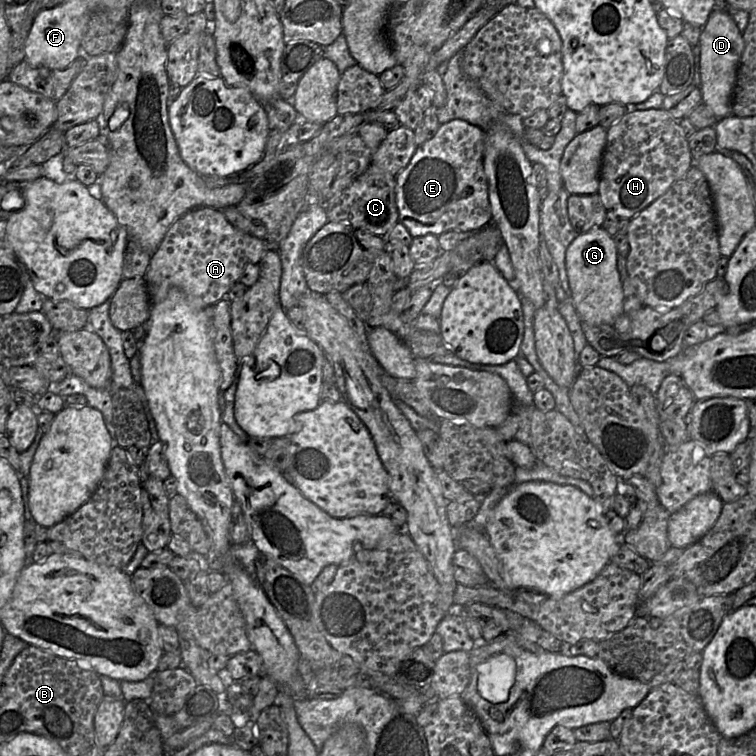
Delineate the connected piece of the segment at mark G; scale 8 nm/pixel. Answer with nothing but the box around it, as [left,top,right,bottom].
[565,226,624,325]

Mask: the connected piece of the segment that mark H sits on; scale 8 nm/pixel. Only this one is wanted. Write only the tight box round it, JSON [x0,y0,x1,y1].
[597,109,694,219]

